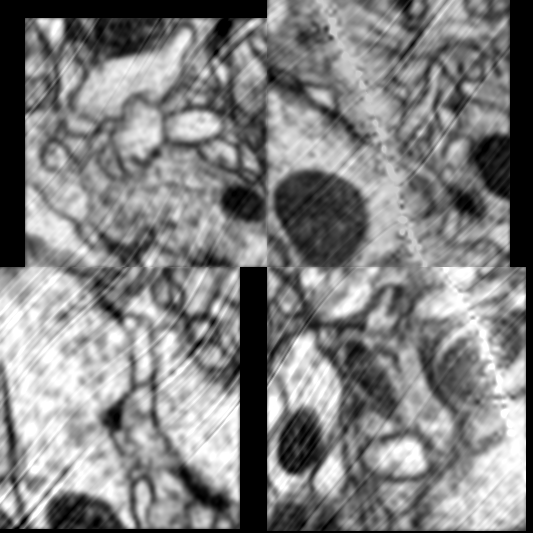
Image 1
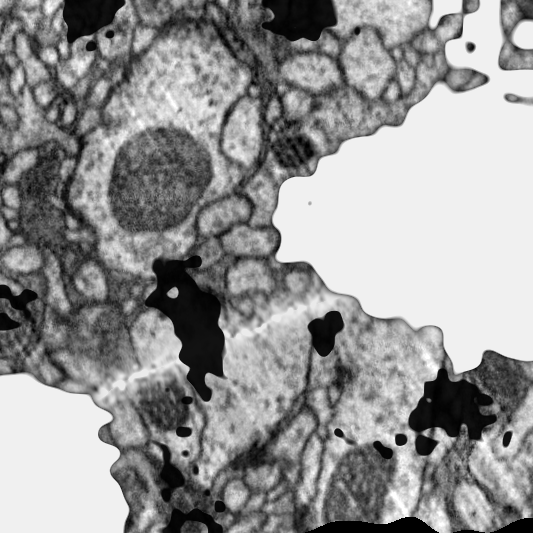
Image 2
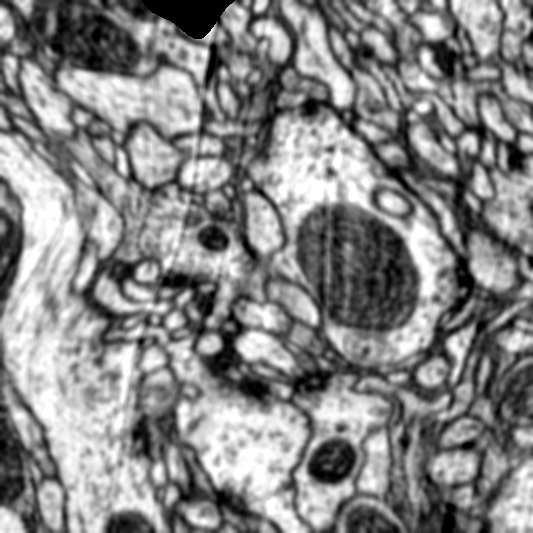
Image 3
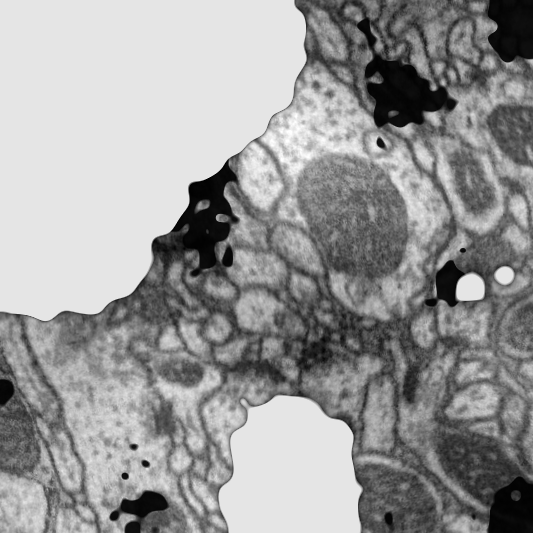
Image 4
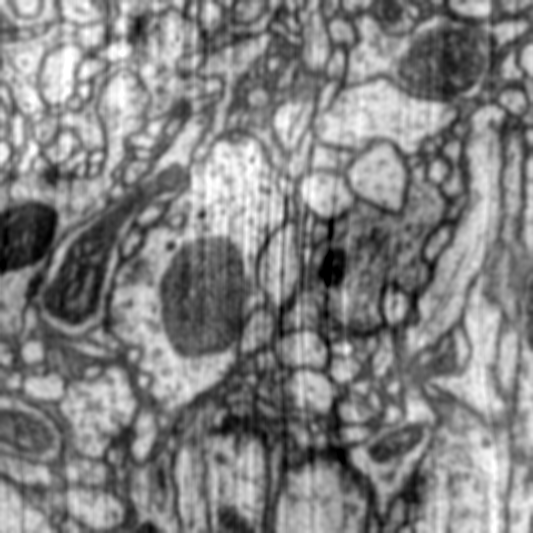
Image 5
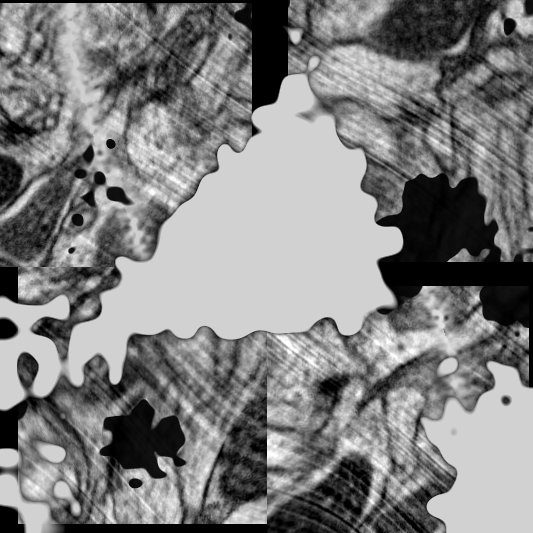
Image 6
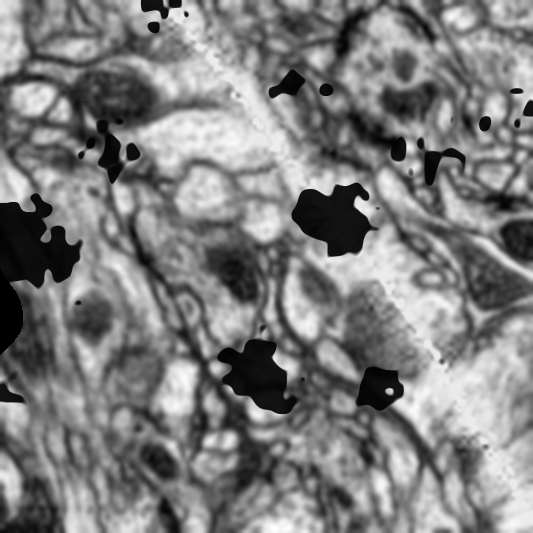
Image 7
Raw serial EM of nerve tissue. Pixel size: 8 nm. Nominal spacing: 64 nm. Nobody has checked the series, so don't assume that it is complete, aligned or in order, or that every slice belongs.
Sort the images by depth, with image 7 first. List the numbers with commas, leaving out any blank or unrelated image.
7, 6, 5, 4, 3, 2, 1

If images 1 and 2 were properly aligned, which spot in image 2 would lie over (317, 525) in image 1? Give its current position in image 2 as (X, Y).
(142, 480)

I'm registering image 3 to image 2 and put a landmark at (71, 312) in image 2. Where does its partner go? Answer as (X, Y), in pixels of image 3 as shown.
(453, 389)

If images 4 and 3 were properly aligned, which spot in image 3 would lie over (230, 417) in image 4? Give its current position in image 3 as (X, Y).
(210, 431)

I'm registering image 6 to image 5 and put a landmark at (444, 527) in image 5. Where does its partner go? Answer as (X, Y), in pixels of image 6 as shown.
(135, 499)

